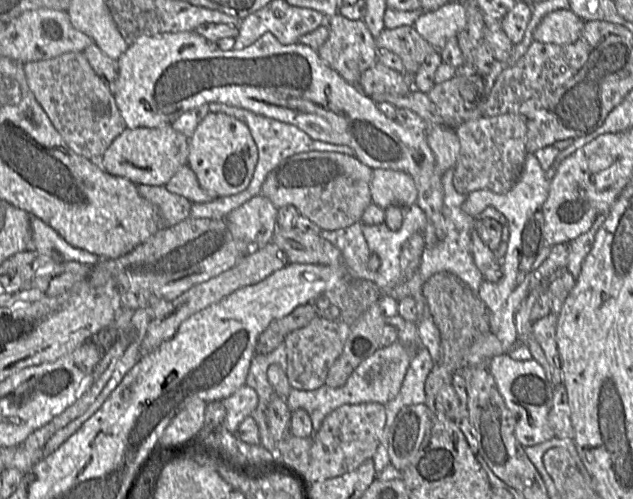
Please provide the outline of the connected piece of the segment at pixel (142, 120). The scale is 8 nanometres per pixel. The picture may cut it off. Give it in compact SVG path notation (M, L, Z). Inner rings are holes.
M196 31L178 32L178 33L165 33L155 37L144 38L140 41L129 45L125 53L120 56L117 60L118 63L118 77L114 85L114 99L119 112L124 120L126 128L135 129L140 127L146 128L157 128L165 124L171 124L183 113L199 107L203 104L220 103L232 107L242 108L249 110L255 114L262 115L268 118L276 119L278 121L294 125L307 133L312 139L320 140L323 142L346 145L354 151L354 156L363 164L367 165L371 169L392 169L397 171L403 171L409 174L417 188L418 195L416 204L425 212L427 218L427 225L423 231L423 237L425 245L433 246L439 239L436 235L436 229L431 223L430 219L435 213L442 213L443 207L443 187L442 179L438 170L436 169L435 157L430 149L424 130L411 130L399 124L396 120L387 118L377 107L377 103L365 95L358 85L353 85L346 82L337 72L330 69L319 57L316 51L311 49L309 46L302 45L299 43L292 45L282 45L271 33L263 34L255 43L252 45L239 50L220 51L209 46L208 41Z

